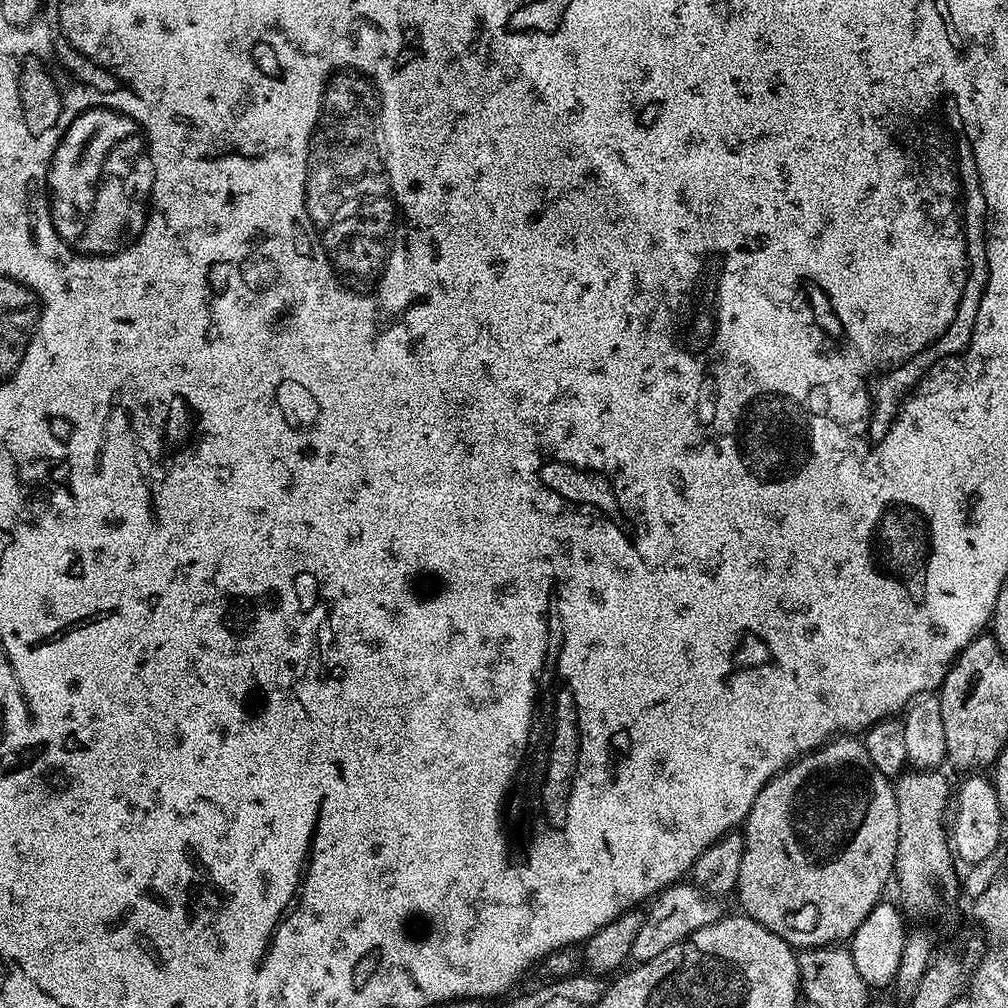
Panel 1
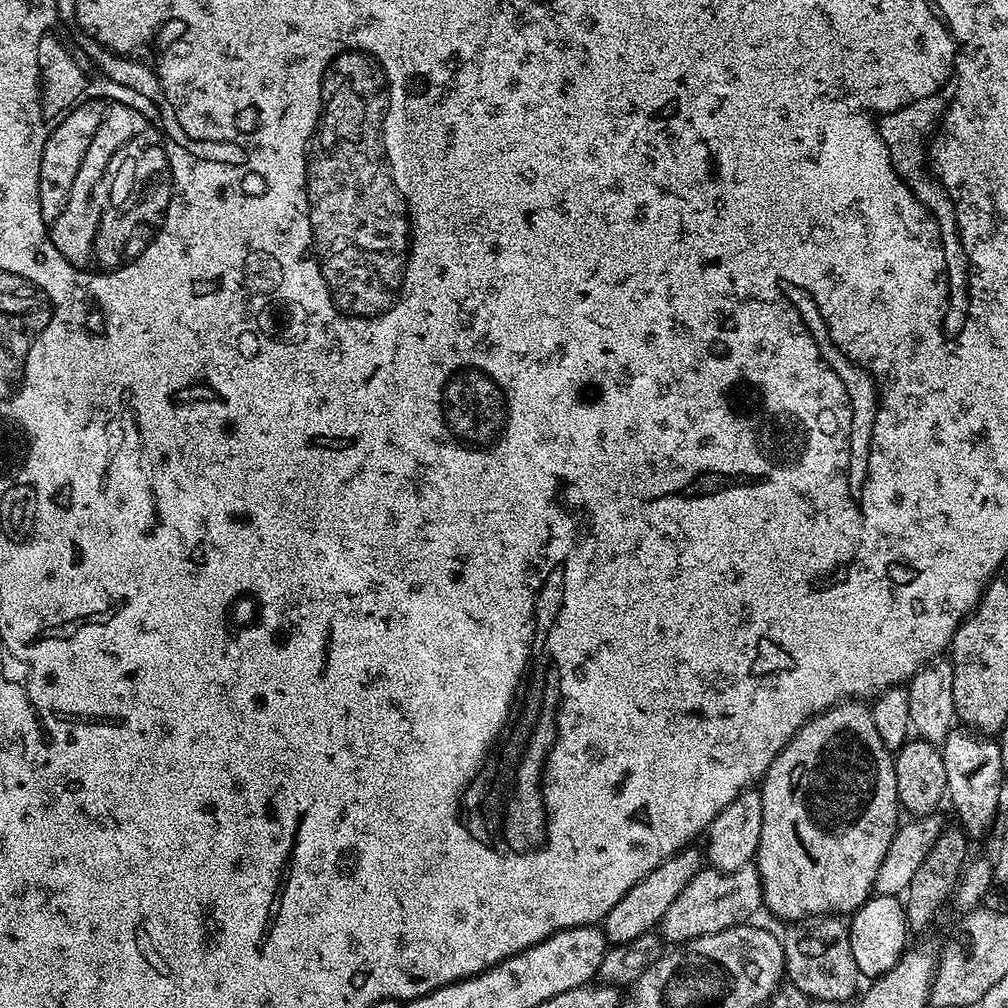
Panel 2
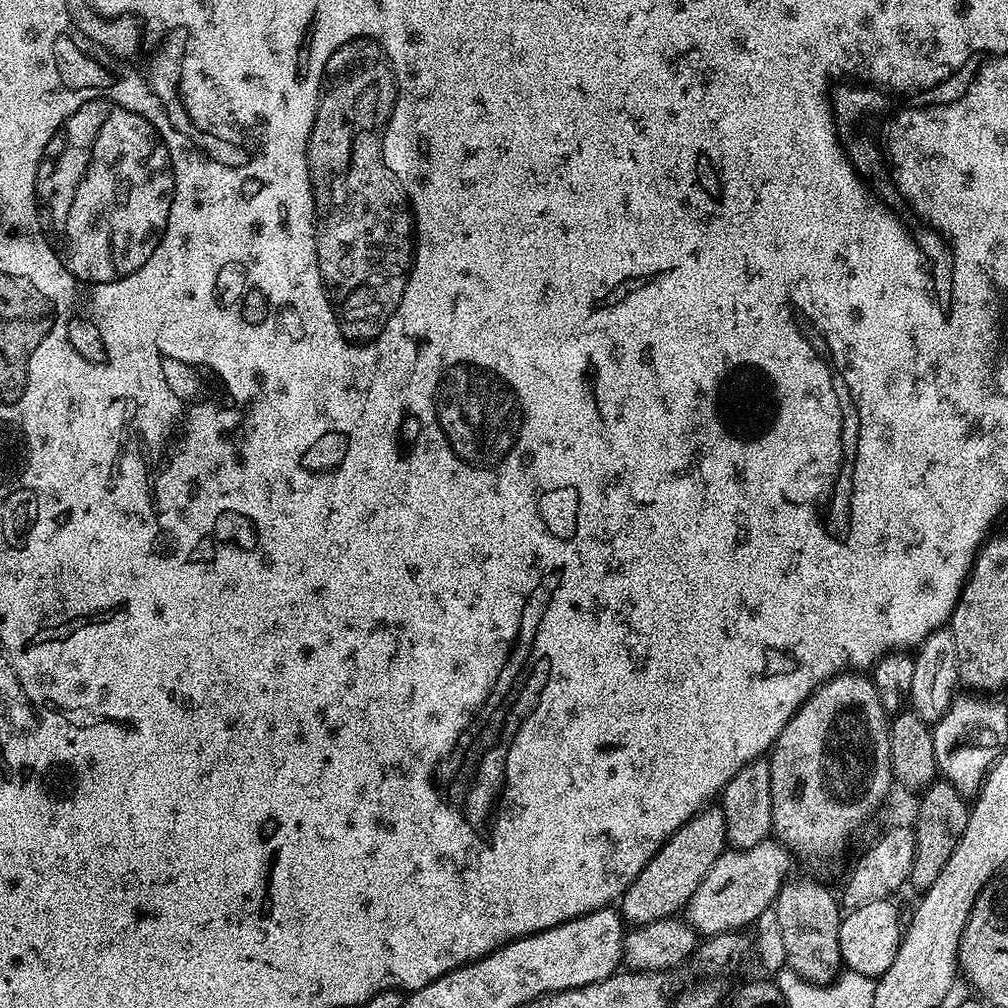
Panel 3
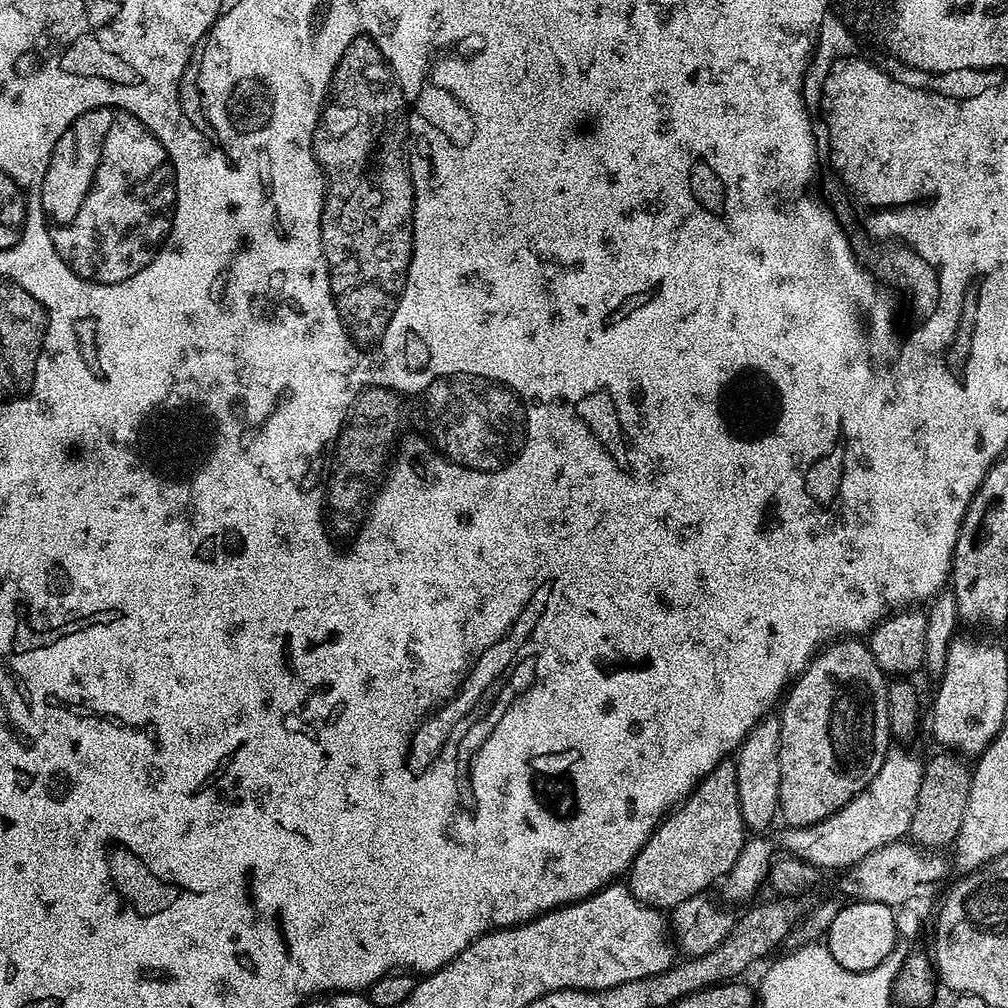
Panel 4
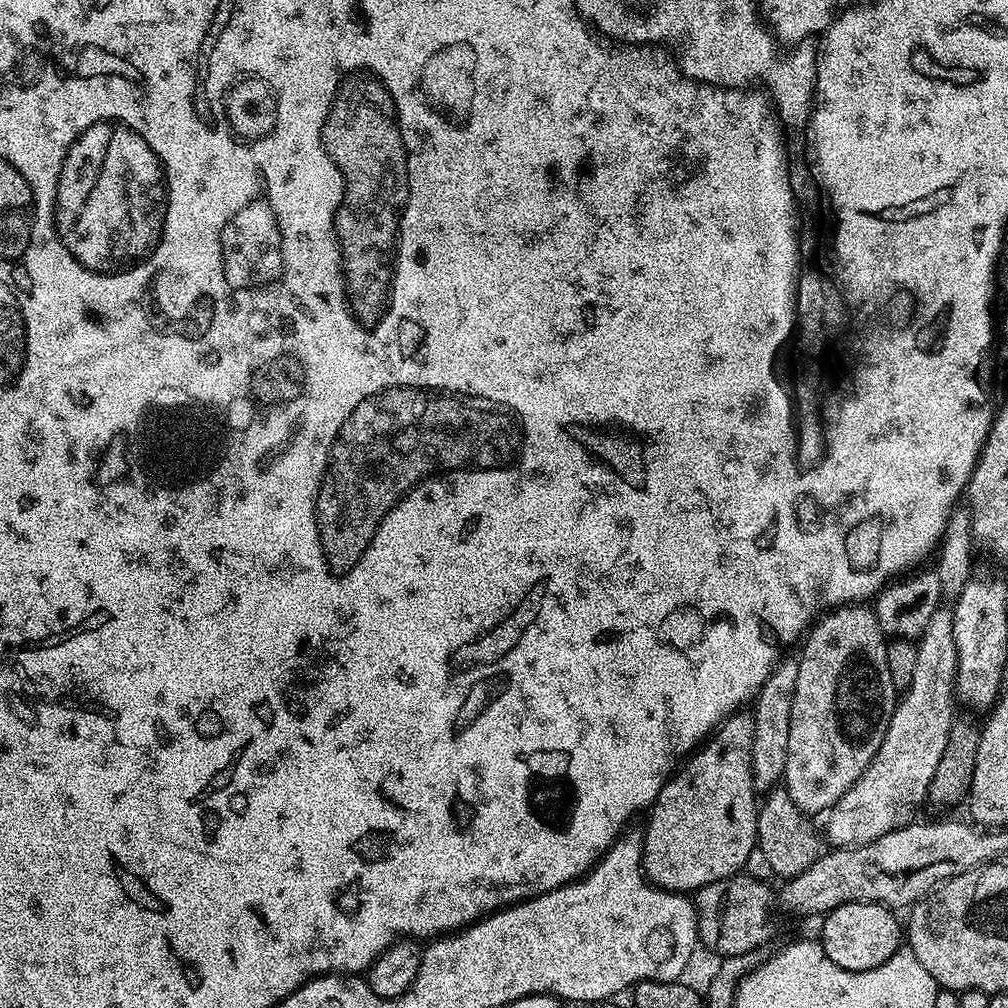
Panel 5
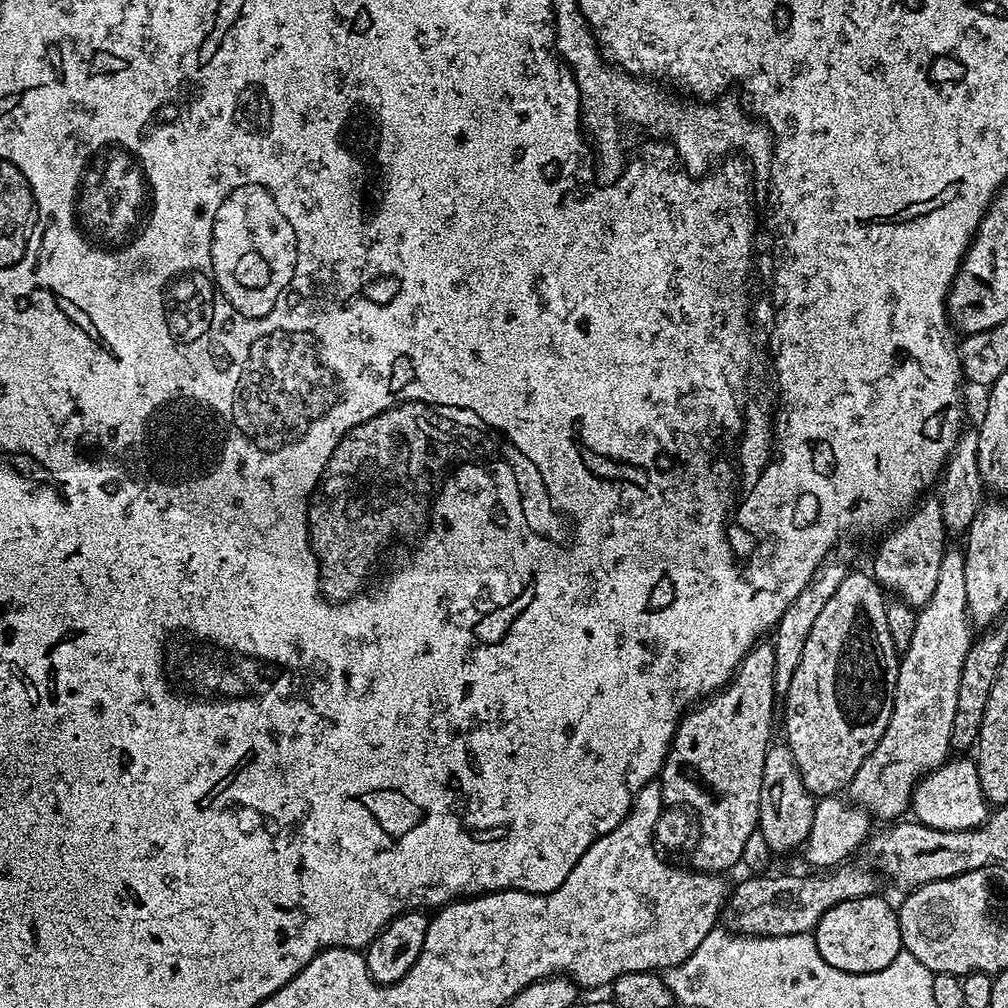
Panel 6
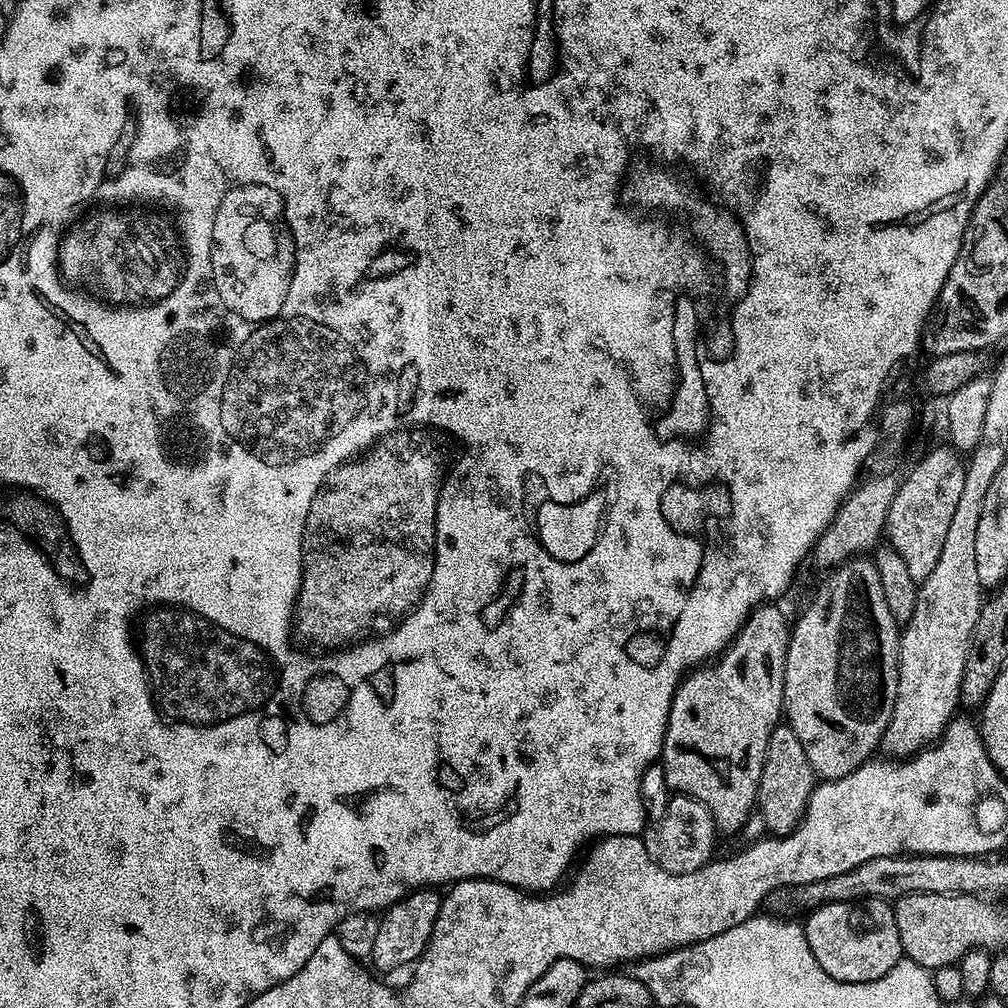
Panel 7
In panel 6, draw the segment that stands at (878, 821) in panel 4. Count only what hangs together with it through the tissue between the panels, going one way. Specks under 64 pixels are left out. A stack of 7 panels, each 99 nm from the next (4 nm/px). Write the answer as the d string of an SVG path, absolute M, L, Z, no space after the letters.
M949 547L942 558L942 571L938 574L938 583L934 585L934 594L931 595L930 602L926 602L917 611L910 646L900 656L900 669L894 690L894 710L890 714L886 734L878 738L878 746L874 746L874 750L870 750L870 758L866 758L862 766L858 766L858 774L854 774L852 783L846 789L847 795L875 819L877 816L880 820L888 820L884 822L892 822L903 817L900 815L909 811L917 784L935 768L941 768L944 761L949 759L954 706L958 706L958 682L962 679L962 666L973 639L974 628L969 621L966 606L964 553L959 547Z

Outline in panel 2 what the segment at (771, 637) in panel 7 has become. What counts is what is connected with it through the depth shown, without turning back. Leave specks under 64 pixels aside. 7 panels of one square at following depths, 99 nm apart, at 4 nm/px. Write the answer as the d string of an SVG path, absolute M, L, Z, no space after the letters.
M689 846L669 860L663 860L658 867L650 870L650 874L646 874L646 878L642 878L642 882L626 890L626 894L618 898L618 906L614 906L614 910L610 910L610 914L606 914L602 921L602 931L609 945L634 942L634 938L642 938L642 934L653 931L666 914L666 910L670 910L674 898L678 898L678 894L686 890L690 878L700 873L701 867L701 849L699 852L696 846Z

